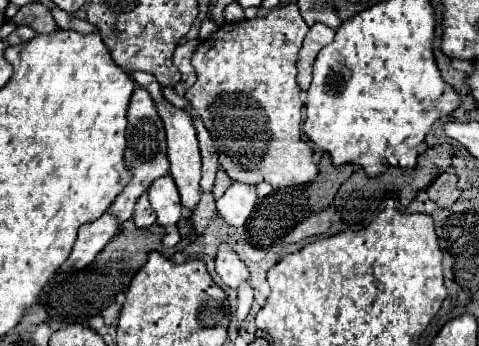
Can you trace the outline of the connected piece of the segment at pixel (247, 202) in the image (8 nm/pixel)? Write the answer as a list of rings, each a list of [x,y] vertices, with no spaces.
[[[232,183],[226,193],[216,199],[216,207],[218,207],[218,215],[234,227],[244,226],[244,221],[248,219],[248,215],[252,213],[254,205],[256,205],[256,191],[254,185],[244,185],[244,183]]]

